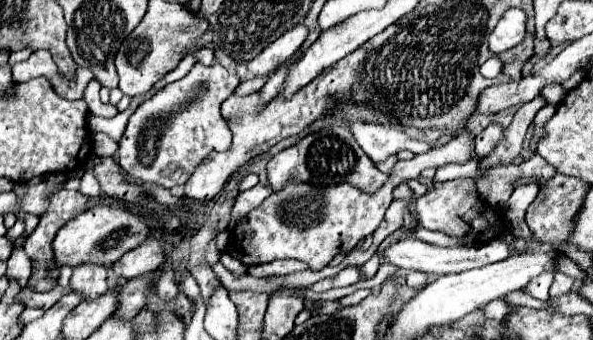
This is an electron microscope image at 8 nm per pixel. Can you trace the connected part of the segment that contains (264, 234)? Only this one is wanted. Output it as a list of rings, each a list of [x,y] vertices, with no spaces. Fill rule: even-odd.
[[[471,131],[459,133],[443,147],[431,149],[423,155],[415,155],[409,161],[397,161],[387,181],[375,193],[363,193],[351,183],[339,185],[307,185],[301,181],[289,181],[279,193],[271,193],[259,207],[247,213],[233,229],[227,253],[243,265],[261,265],[275,259],[299,259],[309,265],[311,271],[321,271],[339,253],[349,253],[361,239],[371,235],[385,217],[387,207],[393,201],[393,187],[409,179],[419,177],[427,167],[443,167],[447,163],[465,163],[471,159]]]

